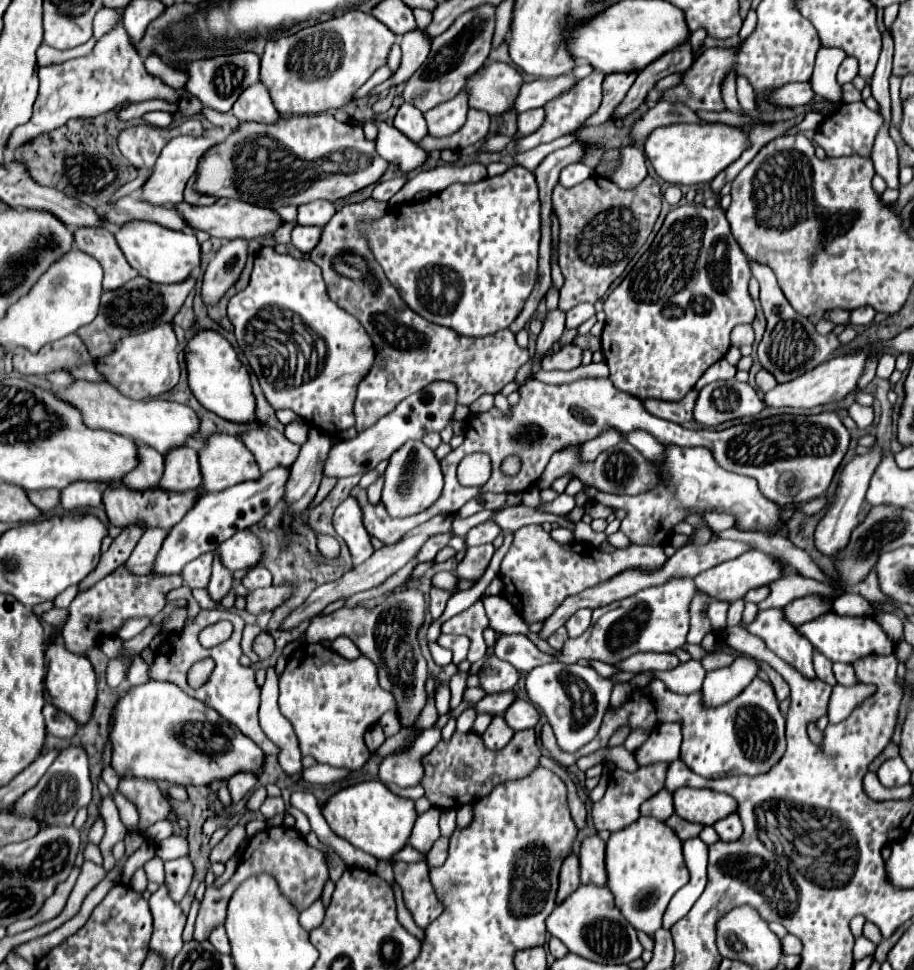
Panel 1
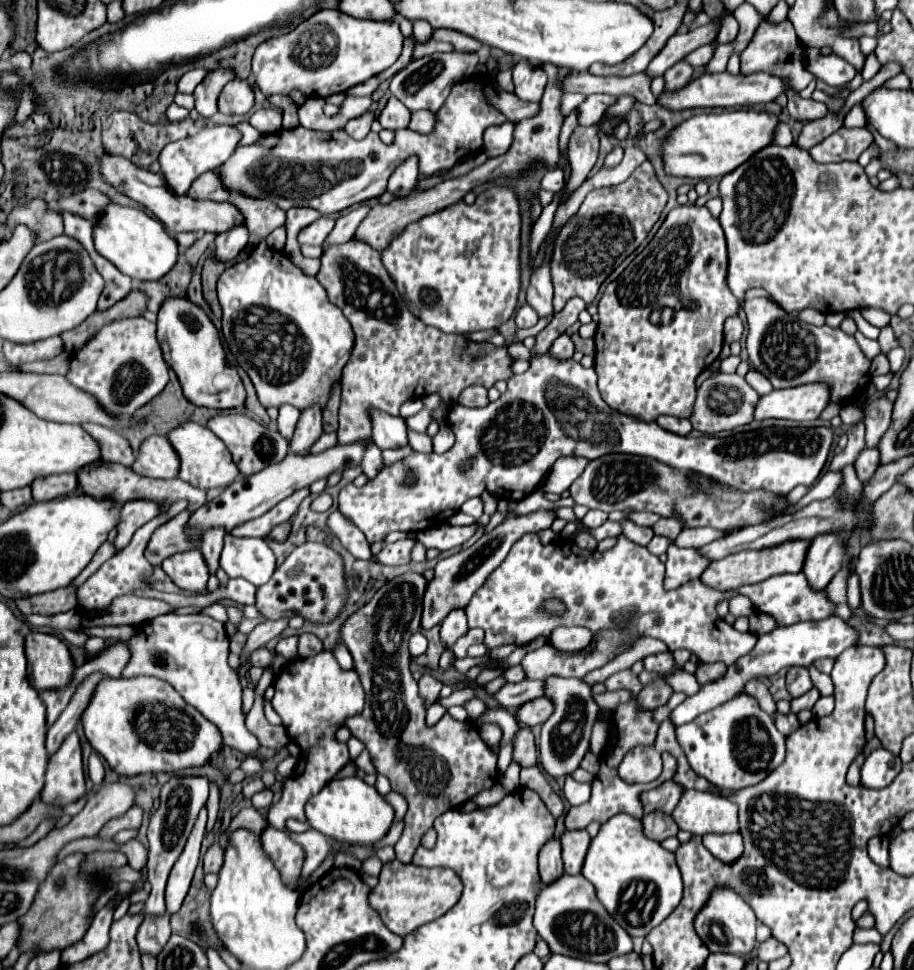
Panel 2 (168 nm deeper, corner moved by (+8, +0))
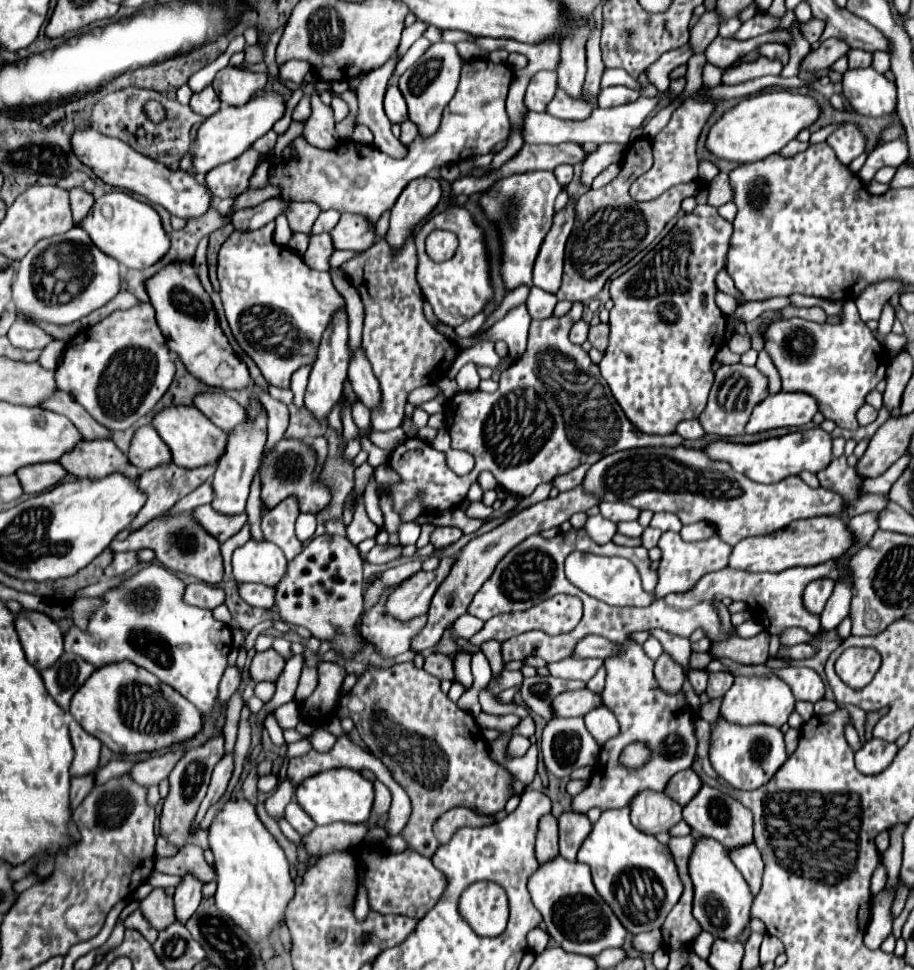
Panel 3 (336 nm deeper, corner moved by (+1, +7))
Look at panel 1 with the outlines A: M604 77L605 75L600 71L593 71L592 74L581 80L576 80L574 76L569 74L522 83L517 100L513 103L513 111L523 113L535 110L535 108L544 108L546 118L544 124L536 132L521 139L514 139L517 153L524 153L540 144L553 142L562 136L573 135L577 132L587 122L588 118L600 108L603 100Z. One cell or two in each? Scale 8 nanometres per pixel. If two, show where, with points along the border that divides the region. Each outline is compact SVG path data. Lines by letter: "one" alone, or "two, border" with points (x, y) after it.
A: two, border (577, 80), (568, 90), (565, 90), (542, 107)

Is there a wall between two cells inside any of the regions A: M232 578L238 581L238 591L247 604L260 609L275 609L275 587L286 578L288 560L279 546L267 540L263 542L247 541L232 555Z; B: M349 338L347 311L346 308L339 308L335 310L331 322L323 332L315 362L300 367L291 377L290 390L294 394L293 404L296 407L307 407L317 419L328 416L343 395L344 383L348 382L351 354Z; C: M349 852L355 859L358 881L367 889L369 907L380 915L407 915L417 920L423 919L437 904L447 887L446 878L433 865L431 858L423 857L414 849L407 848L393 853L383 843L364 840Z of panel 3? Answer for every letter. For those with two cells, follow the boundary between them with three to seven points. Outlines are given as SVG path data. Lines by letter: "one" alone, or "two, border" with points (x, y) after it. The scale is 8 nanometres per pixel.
A: two, border (238, 583), (247, 581), (260, 582), (273, 588)
B: two, border (311, 365), (303, 395), (304, 405)
C: one

